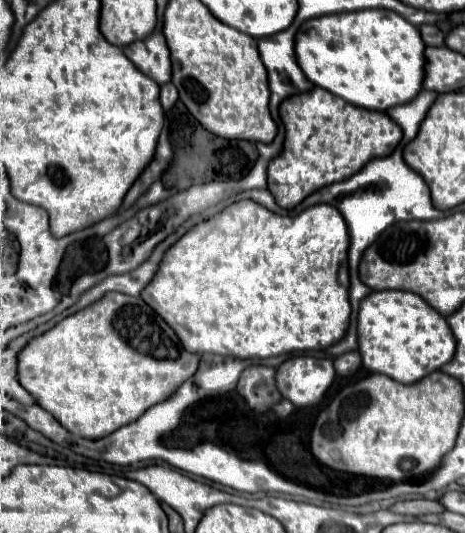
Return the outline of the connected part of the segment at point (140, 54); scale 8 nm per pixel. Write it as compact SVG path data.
M151 33L143 41L135 41L123 47L123 53L155 83L163 85L171 79L169 49L161 33Z

